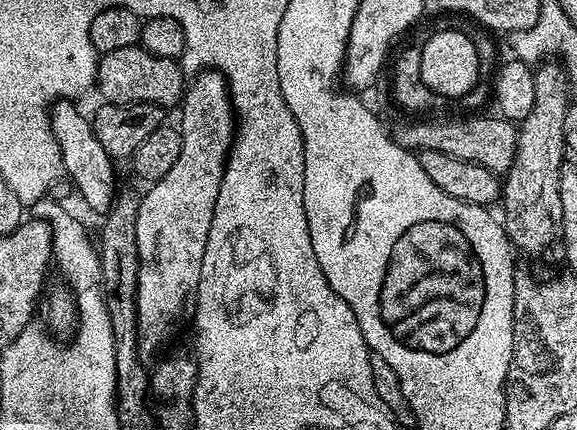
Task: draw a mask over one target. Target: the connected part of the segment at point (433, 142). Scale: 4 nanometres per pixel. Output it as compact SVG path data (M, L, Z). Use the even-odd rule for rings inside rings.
M492 115L443 119L440 123L407 123L397 134L397 142L412 153L437 149L437 153L449 153L449 157L476 163L503 177L515 163L520 128L512 120Z

